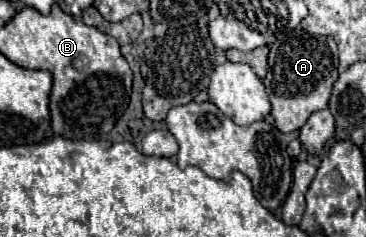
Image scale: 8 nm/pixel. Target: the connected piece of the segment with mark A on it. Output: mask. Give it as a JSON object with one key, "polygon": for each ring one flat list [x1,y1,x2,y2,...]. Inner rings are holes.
{"polygon":[[300,27,294,29,292,33,276,39,274,45,270,45,270,55,268,55,268,75,264,79,264,87,272,105,270,115,274,117,274,127,280,129,282,133,292,133,300,129,308,117,314,111,322,111,328,107,328,99,332,93,332,85,338,79,338,49,332,37,322,37,322,35,310,35,302,31]]}

